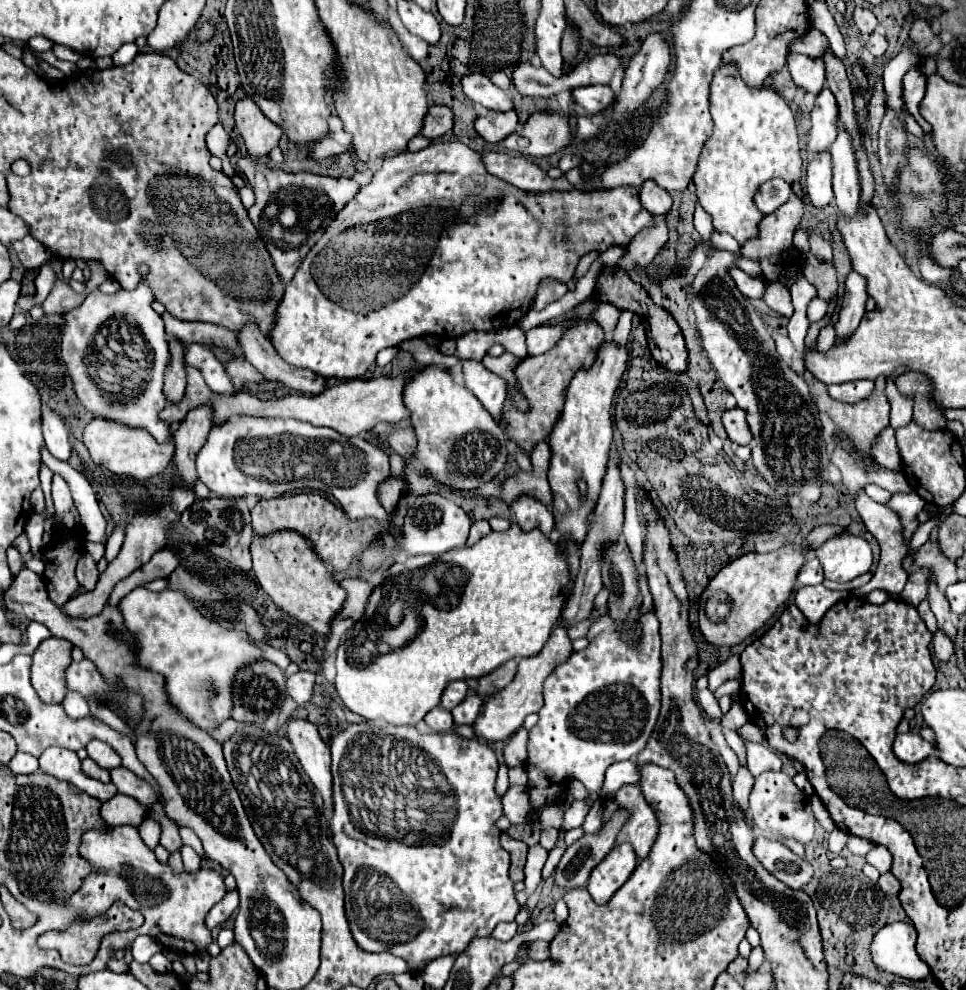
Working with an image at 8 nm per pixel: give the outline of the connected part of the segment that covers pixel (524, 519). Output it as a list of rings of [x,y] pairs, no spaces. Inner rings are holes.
[[[519,498],[511,504],[511,508],[515,510],[515,520],[521,526],[523,532],[529,532],[533,528],[539,528],[545,536],[551,534],[555,520],[553,514],[547,506],[543,506],[539,500],[535,498]]]

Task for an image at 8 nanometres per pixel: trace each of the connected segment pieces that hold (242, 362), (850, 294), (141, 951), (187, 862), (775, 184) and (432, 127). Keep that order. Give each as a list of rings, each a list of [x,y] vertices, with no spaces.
[[[233,358],[231,362],[225,362],[225,368],[227,368],[227,372],[231,374],[231,378],[233,378],[237,390],[245,388],[247,384],[259,382],[259,380],[263,378],[245,358]]]
[[[855,270],[849,272],[847,282],[845,282],[845,296],[841,302],[841,312],[835,322],[837,330],[837,340],[847,338],[861,322],[865,316],[865,304],[867,304],[867,280],[861,274],[855,274]]]
[[[137,936],[133,942],[133,958],[137,962],[147,962],[155,952],[157,952],[157,940],[149,936]]]
[[[183,846],[183,848],[181,848],[181,854],[183,854],[183,866],[185,866],[189,872],[195,872],[195,870],[201,866],[201,856],[199,856],[191,846]]]
[[[773,178],[765,184],[761,184],[761,188],[757,190],[755,206],[759,208],[761,214],[767,216],[767,214],[775,212],[779,206],[783,206],[791,194],[793,194],[793,190],[787,182],[783,182],[781,178]]]
[[[431,106],[425,122],[423,122],[423,136],[431,140],[439,140],[453,132],[453,112],[447,106]]]

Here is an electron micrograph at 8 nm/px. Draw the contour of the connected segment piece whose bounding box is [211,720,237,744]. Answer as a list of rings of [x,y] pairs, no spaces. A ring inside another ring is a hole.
[[[225,720],[217,730],[211,732],[211,736],[213,736],[215,740],[219,740],[219,744],[221,744],[221,742],[225,742],[227,738],[231,738],[231,734],[235,734],[235,730],[237,730],[237,722],[235,722],[235,720]]]

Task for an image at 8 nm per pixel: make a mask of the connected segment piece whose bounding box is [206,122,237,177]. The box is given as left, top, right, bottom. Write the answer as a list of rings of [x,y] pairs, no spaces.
[[[217,122],[206,135],[206,146],[209,148],[209,152],[211,152],[213,156],[219,156],[222,161],[222,171],[230,177],[237,174],[226,154],[227,148],[229,148],[231,144],[233,144],[233,138],[229,136],[229,132],[225,131],[221,122]]]

